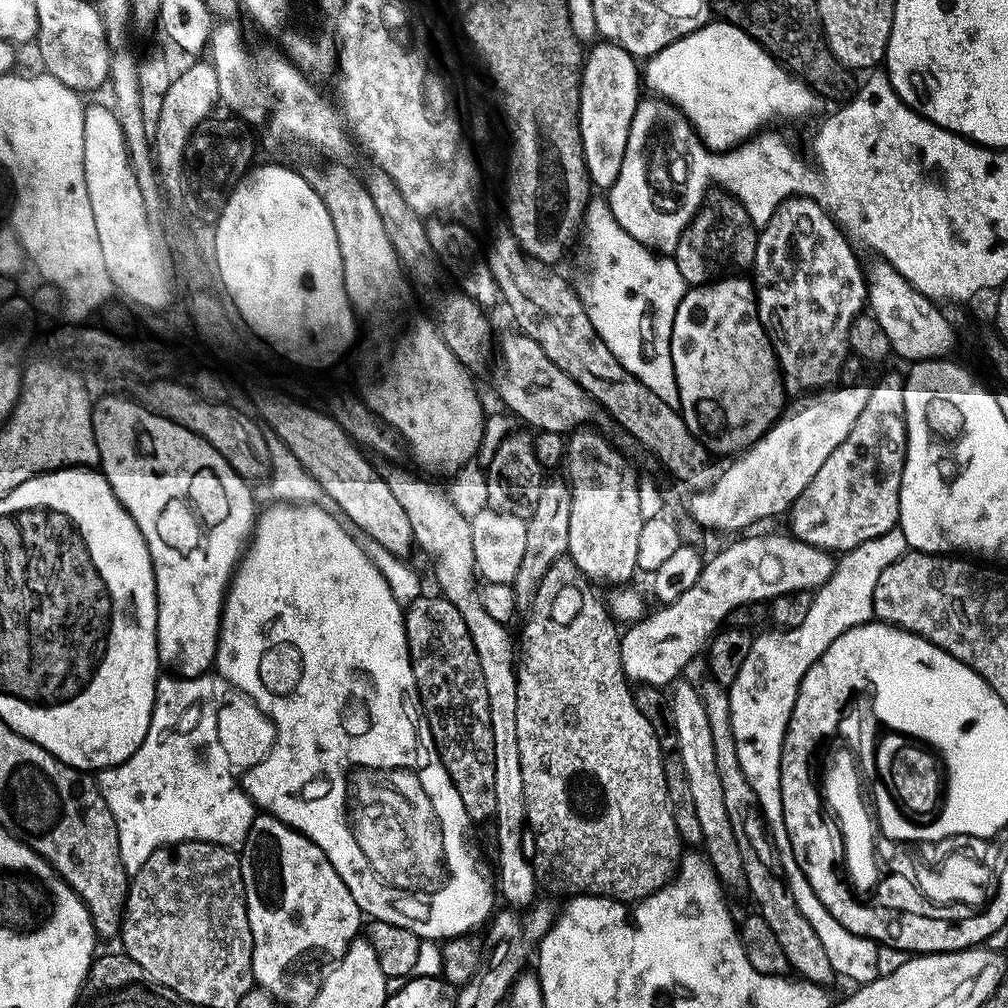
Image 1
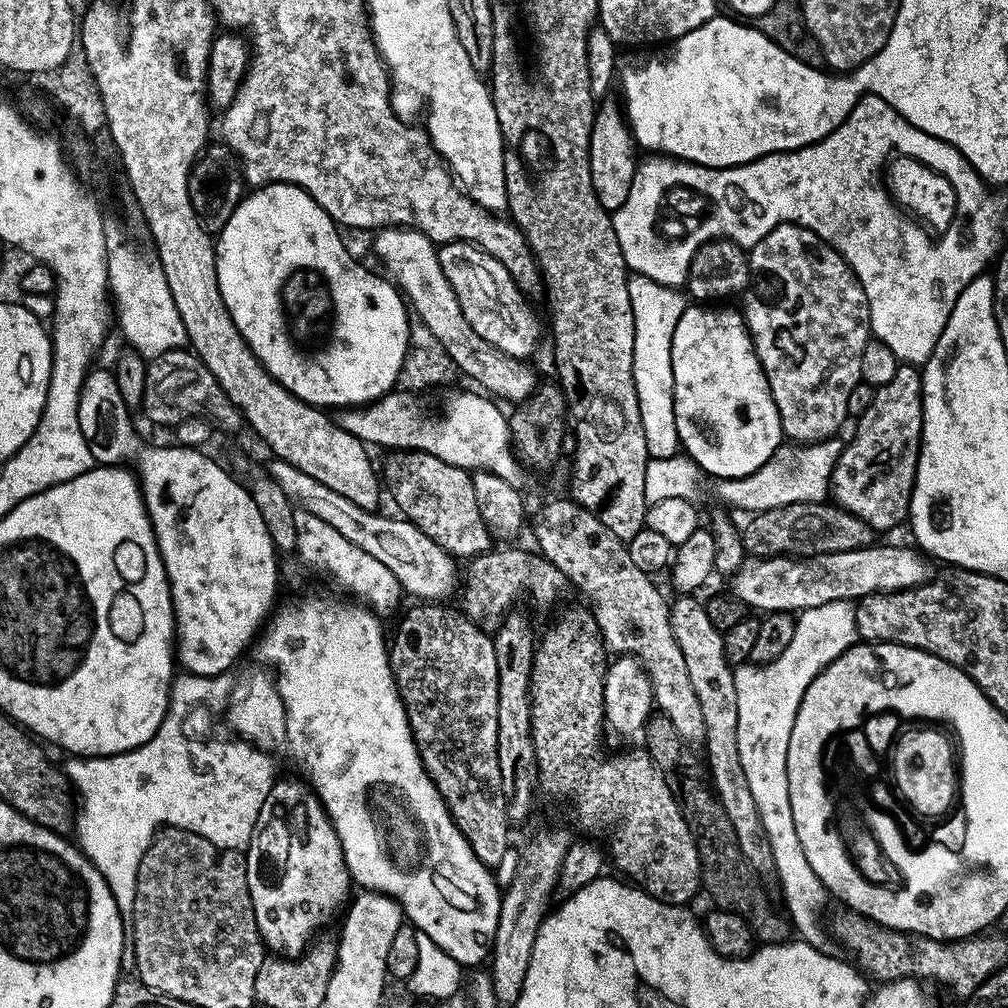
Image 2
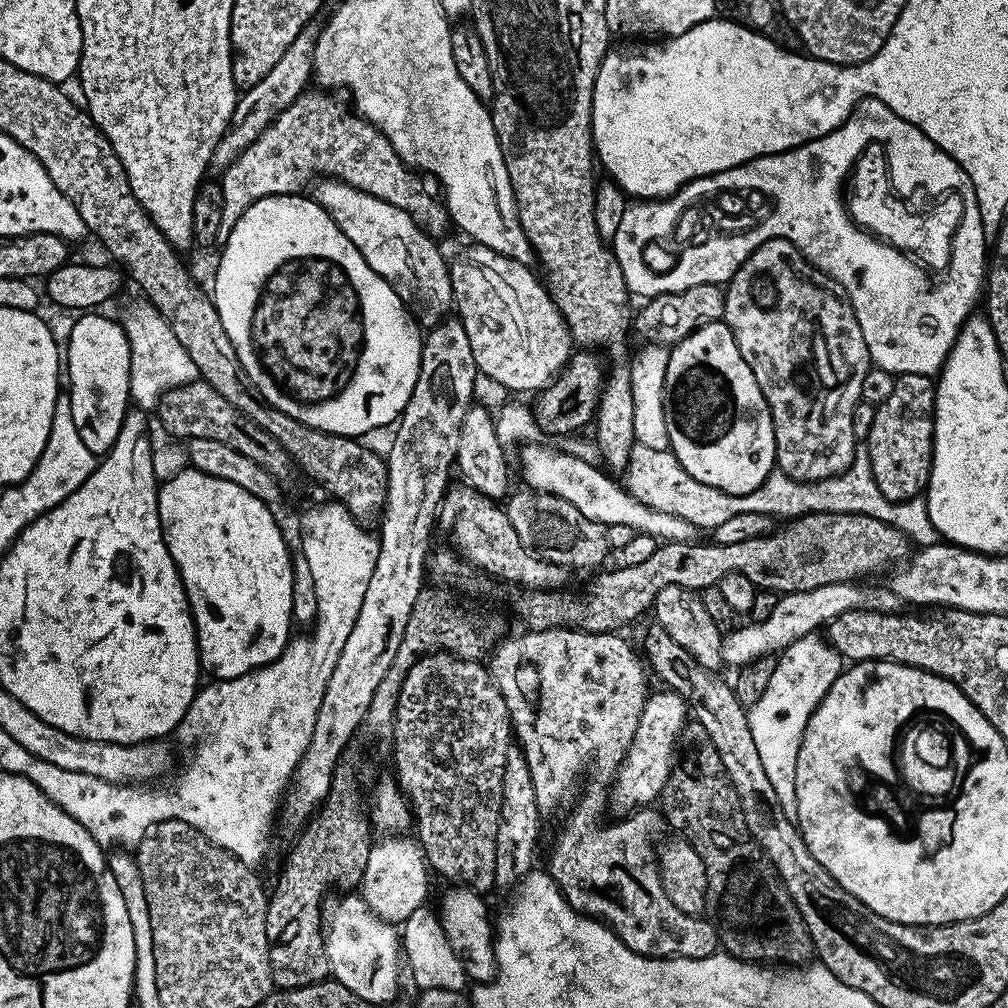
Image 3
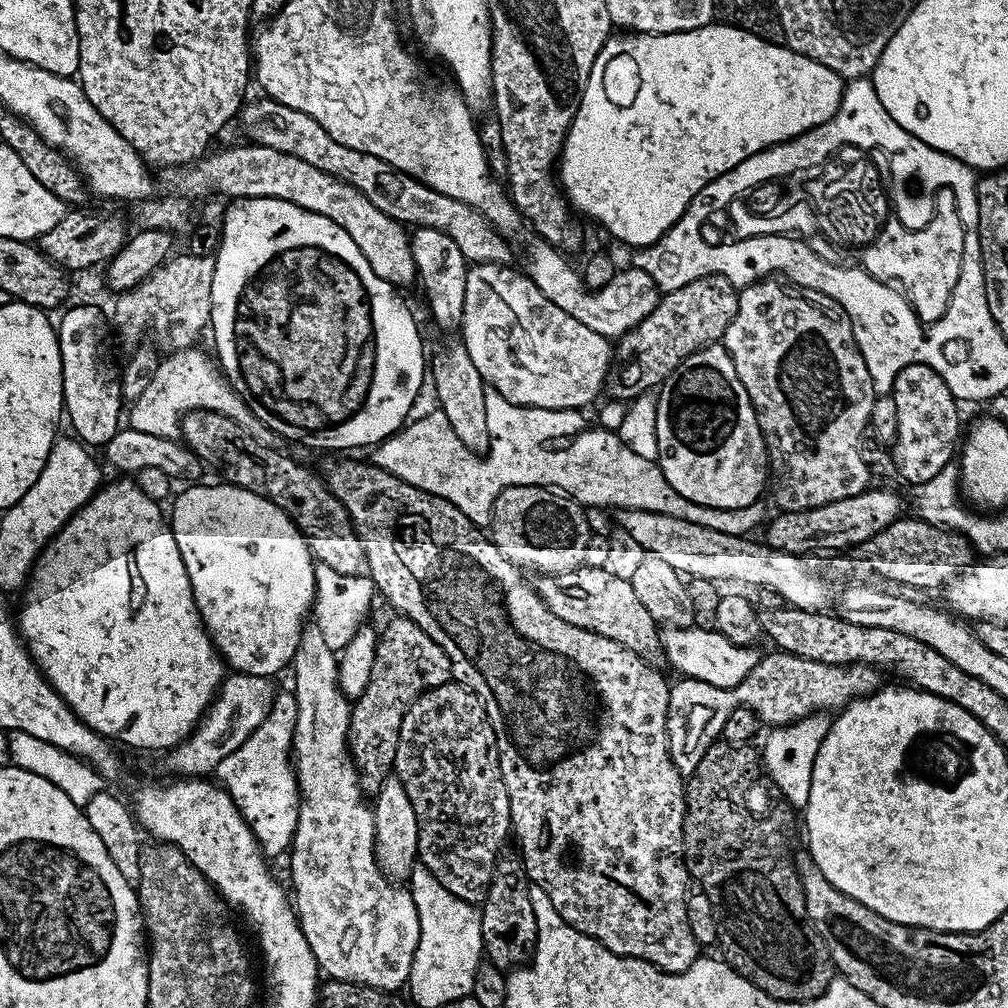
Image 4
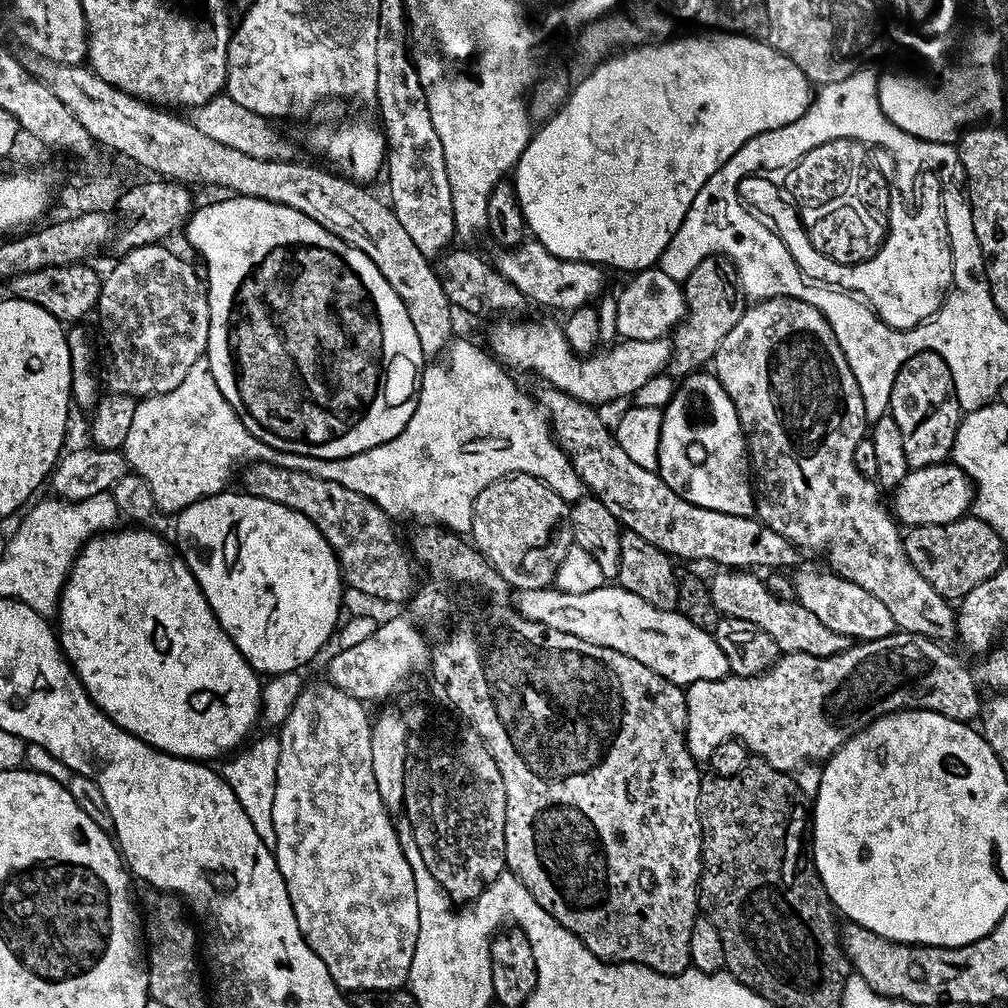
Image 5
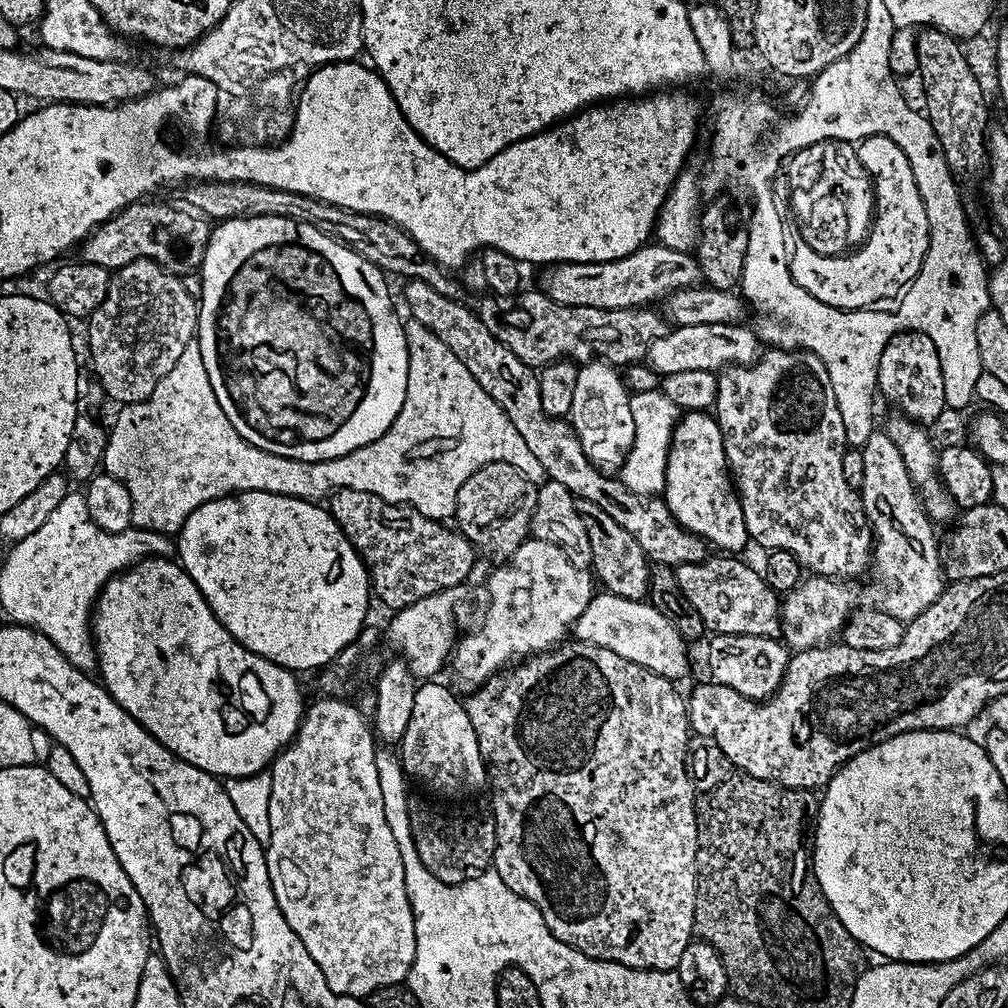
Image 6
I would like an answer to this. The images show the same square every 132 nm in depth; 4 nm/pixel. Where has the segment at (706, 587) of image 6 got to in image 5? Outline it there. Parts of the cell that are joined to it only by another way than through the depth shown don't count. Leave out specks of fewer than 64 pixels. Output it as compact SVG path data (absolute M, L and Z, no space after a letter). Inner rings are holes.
M720 570L716 577L708 580L710 598L714 598L714 606L721 616L742 618L746 622L754 622L754 626L762 626L770 638L781 650L787 654L810 654L811 656L833 656L851 648L854 641L846 634L838 634L838 630L830 630L806 606L802 606L795 599L783 600L774 598L770 594L767 583L759 580L757 573L752 570Z

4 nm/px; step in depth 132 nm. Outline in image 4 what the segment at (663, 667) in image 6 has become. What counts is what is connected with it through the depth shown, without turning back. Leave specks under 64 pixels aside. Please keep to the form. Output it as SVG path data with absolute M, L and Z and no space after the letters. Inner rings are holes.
M691 628L667 629L662 648L664 656L680 671L681 675L718 686L719 689L735 688L748 676L750 670L761 660L761 653L754 646L742 647L734 644L721 632Z

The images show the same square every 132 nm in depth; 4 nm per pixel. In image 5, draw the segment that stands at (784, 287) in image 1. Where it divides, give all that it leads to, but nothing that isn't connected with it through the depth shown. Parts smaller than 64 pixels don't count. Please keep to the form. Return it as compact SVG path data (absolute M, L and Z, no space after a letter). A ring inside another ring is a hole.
M793 296L772 297L769 300L755 301L751 306L745 307L742 318L738 318L737 324L734 325L734 330L730 330L730 334L726 334L726 338L722 338L714 357L715 364L714 374L720 379L726 394L730 394L730 398L738 410L740 425L748 445L750 472L754 477L754 512L761 522L770 526L770 530L778 530L778 534L782 534L782 538L786 538L797 548L801 550L809 548L810 551L824 556L825 562L828 563L825 565L836 575L862 586L862 590L870 590L870 594L874 594L874 598L882 601L886 605L886 610L890 610L890 614L894 614L894 622L899 631L927 636L929 640L937 642L943 642L948 635L953 635L957 617L953 605L940 596L938 590L934 590L934 586L930 586L930 582L926 582L926 578L922 578L922 574L918 574L918 570L914 570L910 558L906 558L902 532L899 532L901 529L898 527L897 521L885 505L885 509L880 505L879 494L881 495L881 493L878 491L877 485L869 477L862 475L854 464L854 448L859 440L866 436L862 394L858 390L858 382L850 370L850 362L846 358L846 354L835 340L835 334L831 330L828 319L810 302L802 302Z

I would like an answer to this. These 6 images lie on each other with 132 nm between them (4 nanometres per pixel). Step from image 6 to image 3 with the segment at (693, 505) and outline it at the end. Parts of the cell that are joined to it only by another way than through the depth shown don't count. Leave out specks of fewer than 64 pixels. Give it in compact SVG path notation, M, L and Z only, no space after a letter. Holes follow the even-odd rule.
M715 320L686 338L671 345L664 379L664 413L668 447L678 458L682 470L698 482L722 490L731 496L745 496L776 468L774 422L766 398L754 378L754 370L746 366L734 334L723 320Z

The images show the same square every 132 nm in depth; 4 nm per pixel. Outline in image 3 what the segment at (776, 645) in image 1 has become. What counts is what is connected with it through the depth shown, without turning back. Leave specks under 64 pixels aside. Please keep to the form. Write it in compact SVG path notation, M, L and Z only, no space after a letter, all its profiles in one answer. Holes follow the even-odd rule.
M818 635L800 637L785 648L776 660L774 674L770 674L770 686L766 686L762 698L747 709L758 758L762 758L762 767L766 769L774 791L789 810L796 807L796 763L808 720L842 671L842 658L823 635Z

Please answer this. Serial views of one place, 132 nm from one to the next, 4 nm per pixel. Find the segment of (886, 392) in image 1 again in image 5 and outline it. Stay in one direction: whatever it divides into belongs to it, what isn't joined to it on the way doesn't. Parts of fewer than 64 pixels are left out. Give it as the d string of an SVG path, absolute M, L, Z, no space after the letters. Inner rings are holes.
M916 352L902 365L894 378L888 407L902 430L902 450L906 450L909 469L943 464L951 457L962 409L948 363L940 353Z

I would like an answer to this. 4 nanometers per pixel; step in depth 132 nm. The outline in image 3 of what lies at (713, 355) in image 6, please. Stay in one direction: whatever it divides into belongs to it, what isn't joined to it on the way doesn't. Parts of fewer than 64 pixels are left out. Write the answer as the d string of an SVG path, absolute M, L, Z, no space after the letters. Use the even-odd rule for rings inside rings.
M468 246L450 264L454 308L470 338L470 350L474 350L477 373L481 377L489 376L494 383L512 392L536 394L551 384L557 373L563 371L574 351L574 345L564 315L548 295L541 277L537 273L536 277L532 270L527 264L519 264L494 250L479 246Z

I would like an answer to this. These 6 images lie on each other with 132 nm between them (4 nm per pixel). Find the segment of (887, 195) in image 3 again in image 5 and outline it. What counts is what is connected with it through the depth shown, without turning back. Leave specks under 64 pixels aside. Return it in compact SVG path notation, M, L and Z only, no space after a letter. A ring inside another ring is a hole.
M928 174L919 181L918 184L918 197L920 196L920 205L917 206L916 212L911 212L903 199L896 198L891 201L888 205L888 230L884 237L883 244L876 249L875 254L869 256L868 259L858 262L857 264L839 264L838 262L834 264L828 264L827 260L824 260L826 254L820 253L818 256L795 256L794 262L797 263L798 270L802 275L808 277L809 280L822 284L825 286L831 286L833 288L841 289L849 294L855 294L859 299L867 302L874 309L875 314L879 317L884 324L889 324L892 328L906 329L906 328L916 328L919 324L931 321L938 312L941 304L944 301L944 297L947 295L949 288L952 285L952 260L951 260L951 246L950 238L947 236L947 226L946 218L943 216L943 204L941 198L941 177L936 174Z

